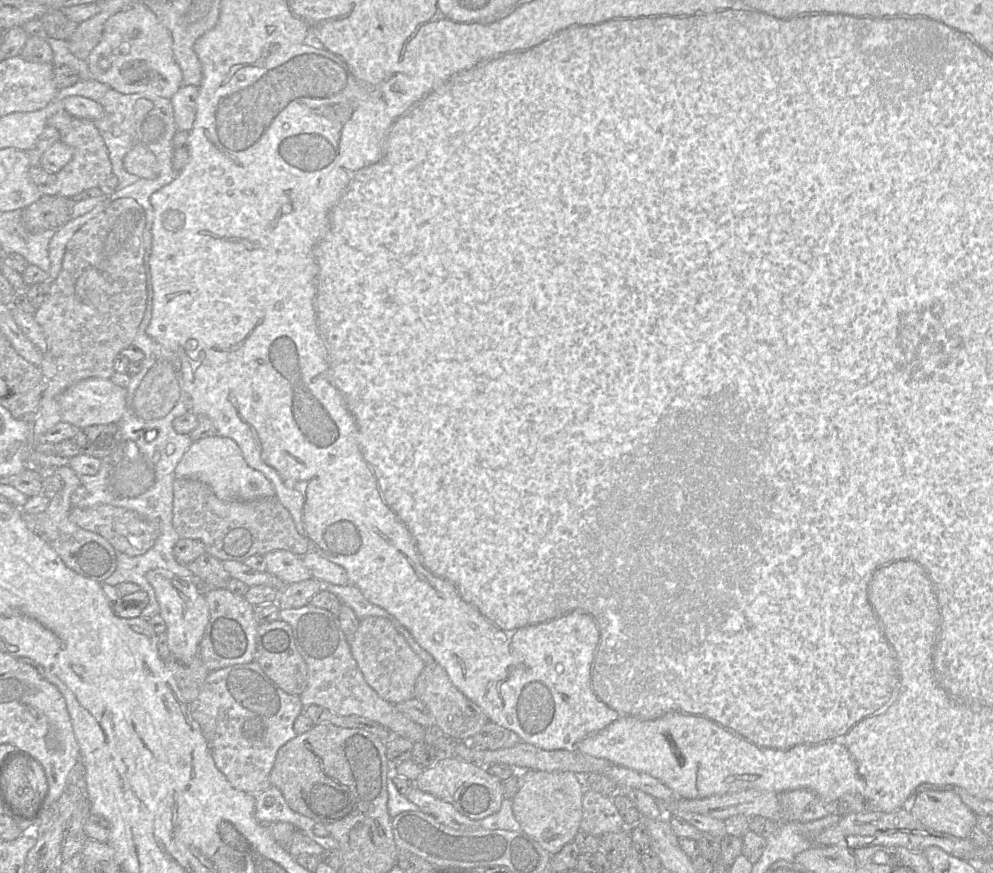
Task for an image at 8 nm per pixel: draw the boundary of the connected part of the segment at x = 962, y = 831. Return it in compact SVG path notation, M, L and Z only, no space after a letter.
M925 790L917 792L910 801L908 809L913 817L924 826L961 839L968 838L973 827L977 826L977 814L973 812L953 790Z

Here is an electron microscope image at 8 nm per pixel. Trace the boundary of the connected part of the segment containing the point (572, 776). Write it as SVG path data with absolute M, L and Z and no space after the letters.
M525 770L520 773L521 786L512 799L512 811L521 831L551 855L574 841L580 830L583 778L570 771Z

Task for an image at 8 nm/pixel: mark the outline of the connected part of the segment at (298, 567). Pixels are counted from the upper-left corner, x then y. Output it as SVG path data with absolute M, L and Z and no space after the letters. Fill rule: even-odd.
M274 550L265 554L264 558L266 571L279 578L286 586L312 578L302 556L287 550Z

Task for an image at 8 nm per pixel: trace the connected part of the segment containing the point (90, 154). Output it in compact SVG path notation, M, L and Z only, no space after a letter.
M64 109L48 120L48 126L55 127L60 134L60 141L74 150L74 156L56 175L60 184L59 195L72 199L80 192L98 187L112 173L112 165L107 146L94 121L76 118Z

